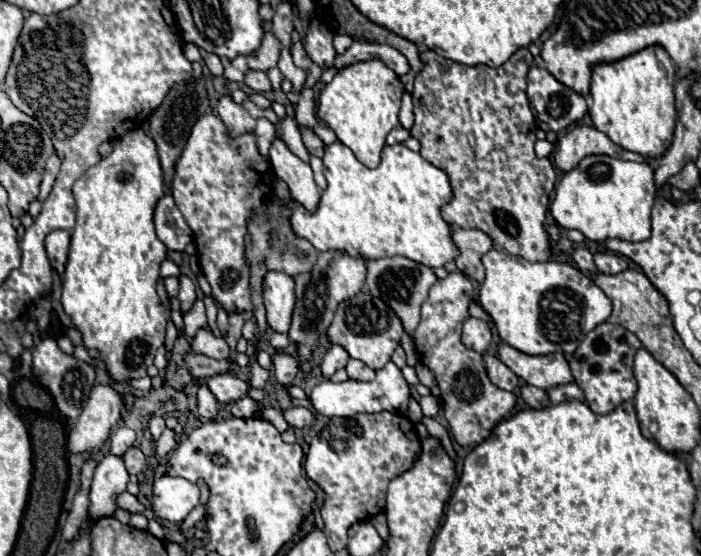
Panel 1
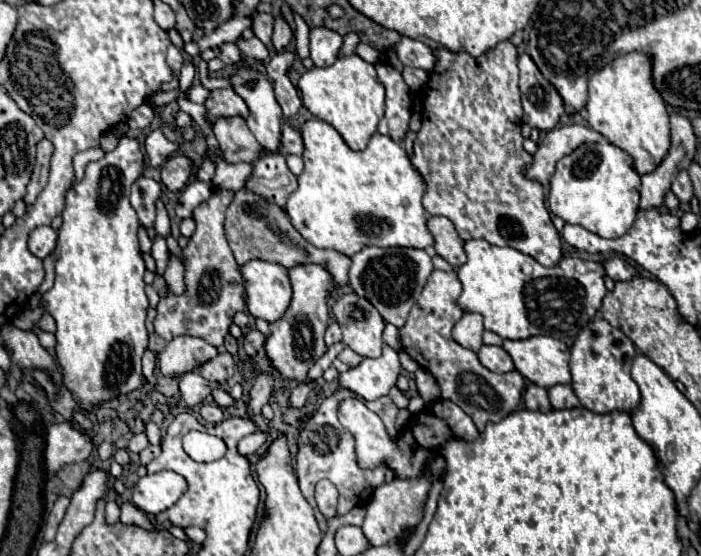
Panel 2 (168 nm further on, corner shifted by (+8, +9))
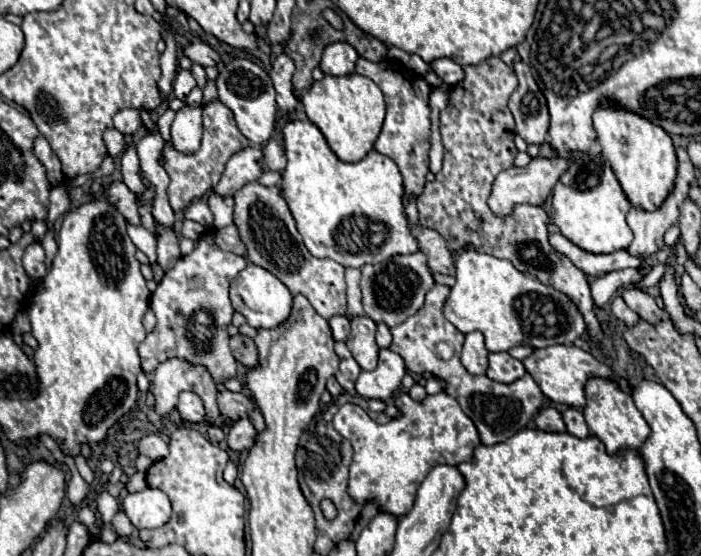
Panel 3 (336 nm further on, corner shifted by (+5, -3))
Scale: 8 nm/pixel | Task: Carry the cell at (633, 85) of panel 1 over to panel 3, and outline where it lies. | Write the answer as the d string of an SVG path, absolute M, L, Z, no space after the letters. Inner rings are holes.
M601 98L595 108L593 126L597 142L601 144L603 156L609 160L629 202L643 210L655 210L667 198L667 192L671 192L677 174L677 156L671 136L659 124L617 106L621 104L613 98Z

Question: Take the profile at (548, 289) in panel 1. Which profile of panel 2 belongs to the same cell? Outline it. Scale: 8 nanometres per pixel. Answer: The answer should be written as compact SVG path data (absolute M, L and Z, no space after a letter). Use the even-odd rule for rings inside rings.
M466 240L464 252L468 260L458 268L462 294L456 304L482 314L484 328L508 340L552 336L572 344L580 328L596 316L606 294L602 262L564 256L558 266L546 268L514 248L492 246L486 240Z

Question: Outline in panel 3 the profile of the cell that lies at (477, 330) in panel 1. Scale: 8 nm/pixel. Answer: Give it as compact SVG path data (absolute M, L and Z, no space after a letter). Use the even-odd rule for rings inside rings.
M481 332L465 334L461 362L471 374L485 374L485 370L487 370L487 356L489 356L489 352L485 348L483 334Z

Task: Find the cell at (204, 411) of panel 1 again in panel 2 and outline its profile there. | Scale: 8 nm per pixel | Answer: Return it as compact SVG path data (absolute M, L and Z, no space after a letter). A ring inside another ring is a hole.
M206 402L200 406L200 416L202 416L206 422L210 422L210 424L218 424L220 420L224 420L222 408L216 406L216 404L206 404Z

